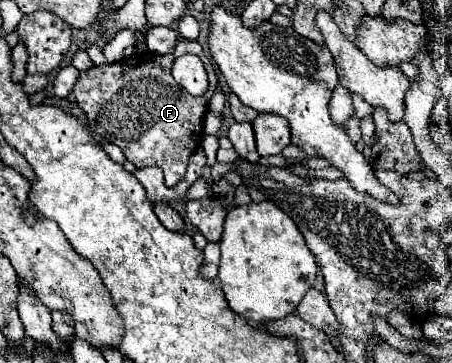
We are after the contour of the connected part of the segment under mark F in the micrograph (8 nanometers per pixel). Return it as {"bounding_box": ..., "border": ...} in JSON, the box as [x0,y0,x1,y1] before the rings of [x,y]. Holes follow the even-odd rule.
{"bounding_box":[73,38,217,186],"border":[[[183,38],[173,54],[161,56],[153,52],[137,52],[121,62],[93,66],[85,72],[79,72],[73,94],[77,104],[87,114],[91,132],[119,146],[123,156],[133,162],[135,168],[159,166],[165,172],[165,184],[175,186],[185,176],[189,156],[199,148],[205,136],[203,118],[215,86],[217,74],[211,60],[203,54],[201,44]],[[181,54],[197,54],[207,68],[209,92],[205,92],[201,98],[185,92],[171,76],[171,66]]]}

